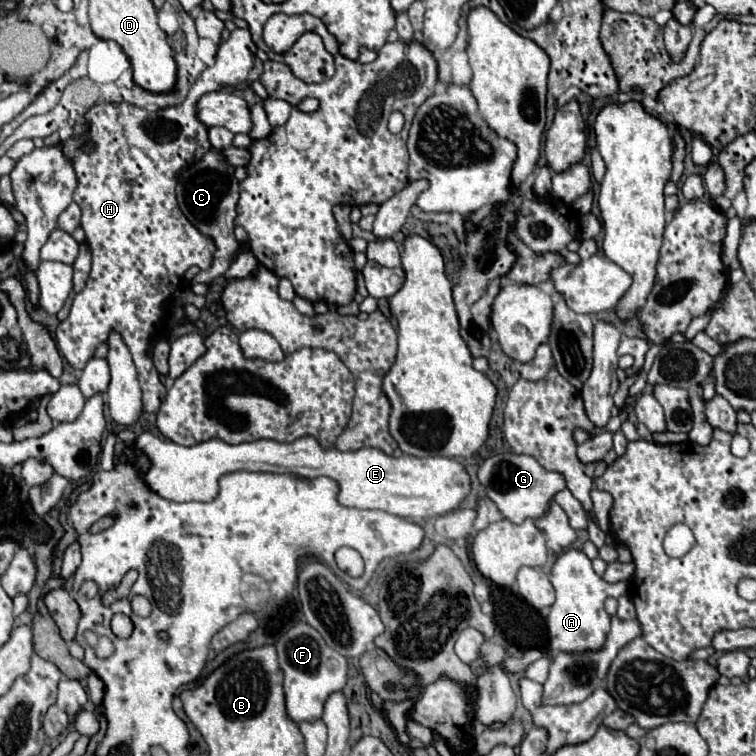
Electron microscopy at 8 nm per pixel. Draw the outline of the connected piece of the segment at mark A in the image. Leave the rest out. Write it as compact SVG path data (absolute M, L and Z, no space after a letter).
M566 550L558 556L552 566L550 582L556 590L556 602L548 616L550 648L556 652L586 652L602 648L606 634L610 632L610 616L604 610L604 600L608 597L618 599L628 593L629 582L608 584L592 570L592 562L580 550Z

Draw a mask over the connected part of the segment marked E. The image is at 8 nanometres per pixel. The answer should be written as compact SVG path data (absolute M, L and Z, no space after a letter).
M146 431L136 438L134 446L152 460L152 468L144 474L144 480L158 496L174 502L214 500L214 496L218 496L220 476L236 470L300 474L304 478L328 476L338 482L344 506L384 510L402 518L436 518L448 514L470 494L470 476L460 460L444 456L420 458L410 454L390 456L378 448L342 452L322 448L314 436L304 436L290 444L256 440L232 446L222 440L208 440L196 446L180 446Z

